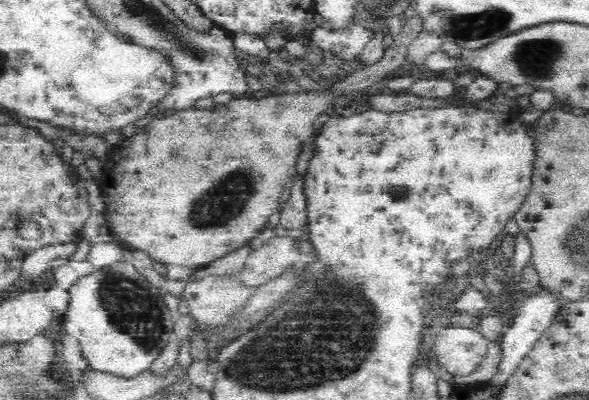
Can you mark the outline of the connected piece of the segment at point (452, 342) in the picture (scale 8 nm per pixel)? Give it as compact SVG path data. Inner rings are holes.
M446 327L437 333L436 360L452 376L468 376L486 359L487 341L476 329Z

